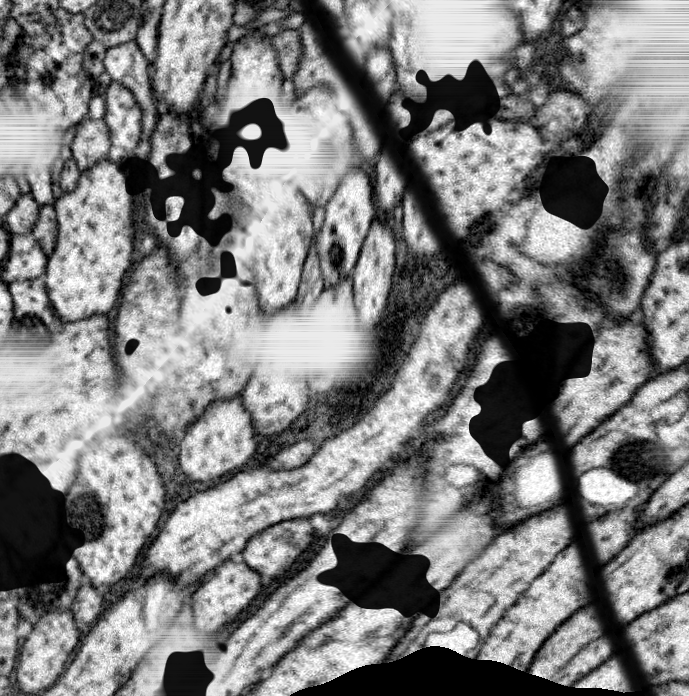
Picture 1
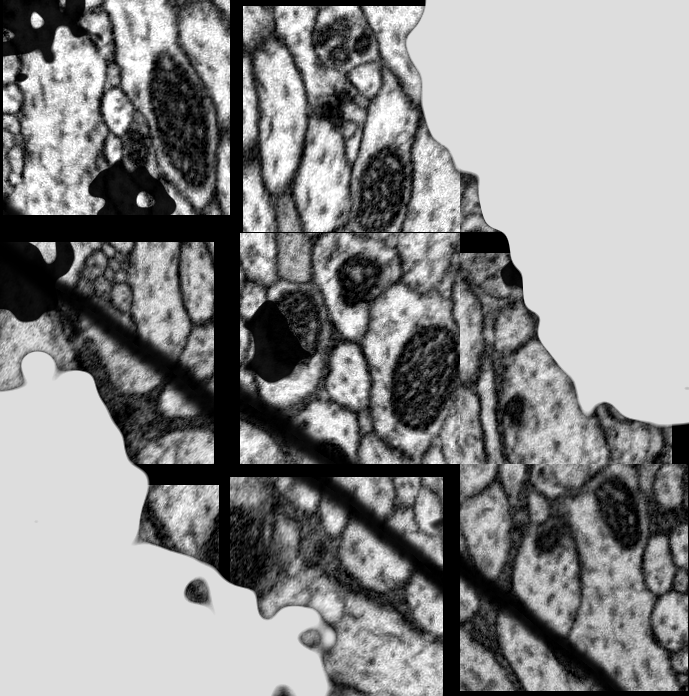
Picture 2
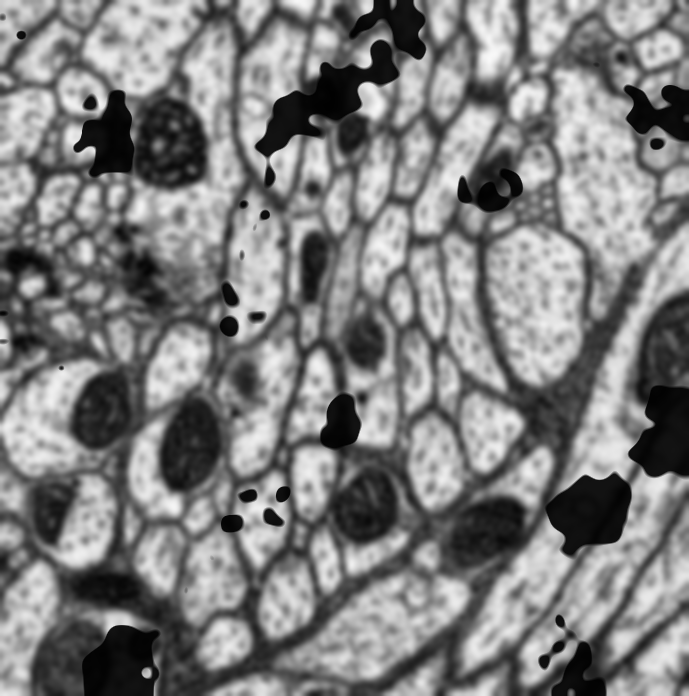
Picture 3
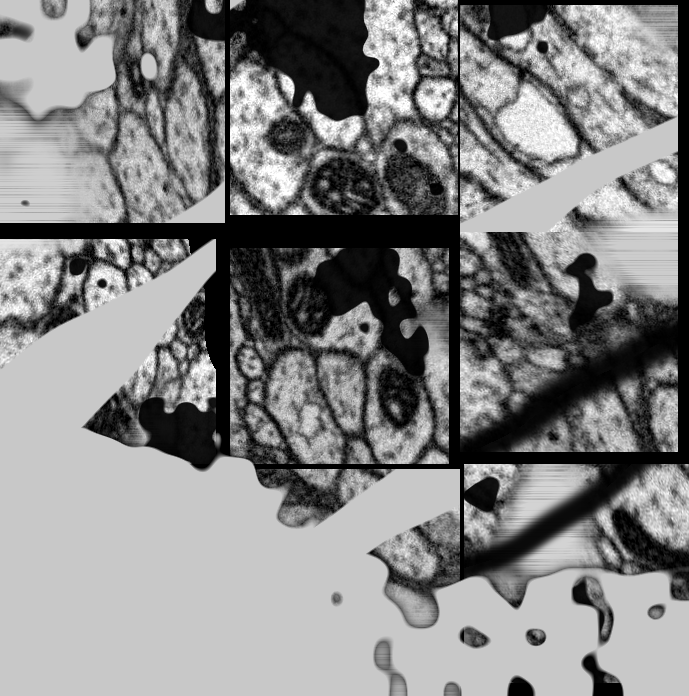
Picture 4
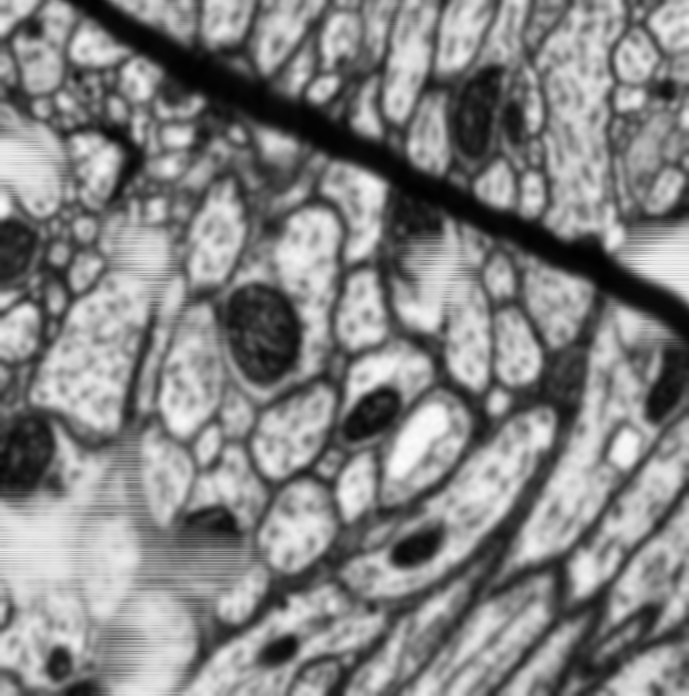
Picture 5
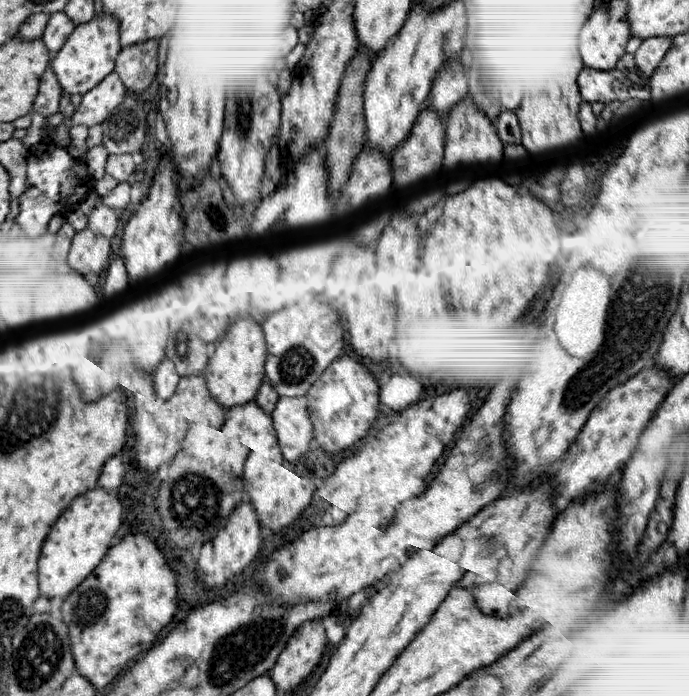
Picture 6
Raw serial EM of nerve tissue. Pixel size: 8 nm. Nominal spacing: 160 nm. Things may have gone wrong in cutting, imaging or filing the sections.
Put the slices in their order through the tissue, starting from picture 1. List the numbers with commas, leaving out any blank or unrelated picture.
1, 4, 6, 5, 2, 3

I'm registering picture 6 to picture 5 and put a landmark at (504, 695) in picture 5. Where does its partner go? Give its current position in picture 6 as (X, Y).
(494, 669)

